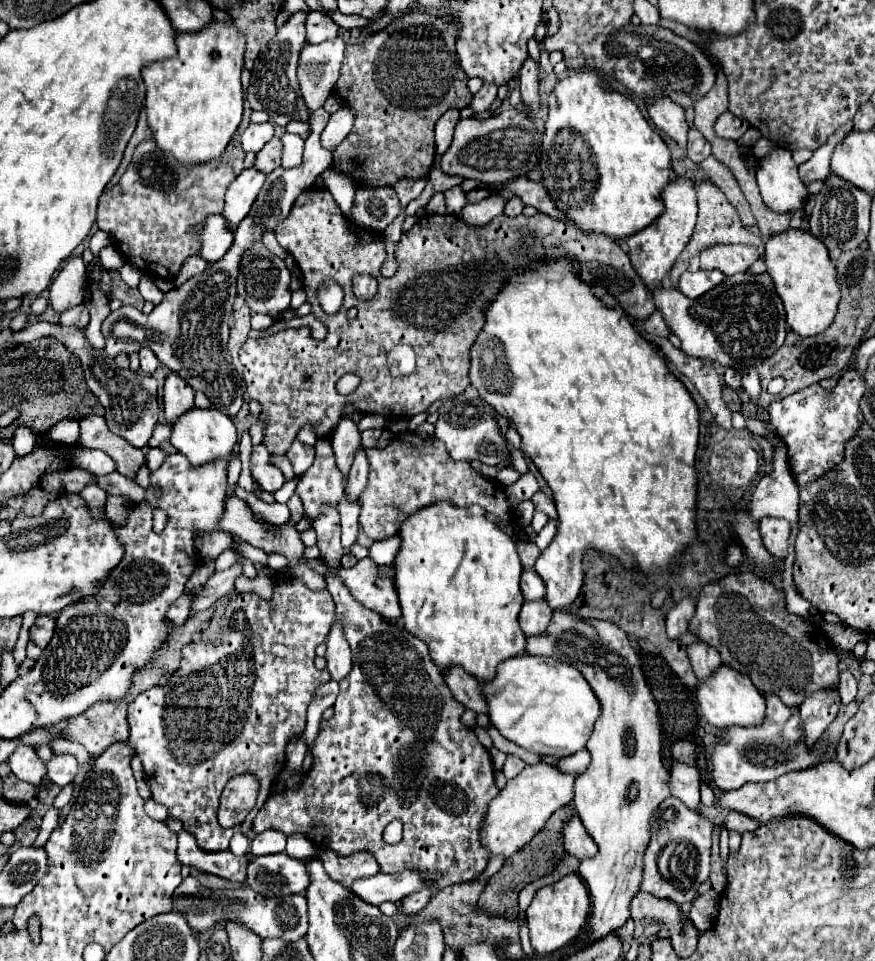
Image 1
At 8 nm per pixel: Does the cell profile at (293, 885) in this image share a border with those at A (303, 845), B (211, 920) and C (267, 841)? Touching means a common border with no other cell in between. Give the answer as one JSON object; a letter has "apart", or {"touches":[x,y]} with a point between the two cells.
{"A":{"touches":[293,856]},"B":{"touches":[273,896]},"C":{"touches":[270,853]}}

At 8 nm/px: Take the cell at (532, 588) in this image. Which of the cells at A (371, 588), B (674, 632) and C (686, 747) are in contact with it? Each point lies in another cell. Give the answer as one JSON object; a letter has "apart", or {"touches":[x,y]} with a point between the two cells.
{"A":"apart","B":"apart","C":"apart"}

